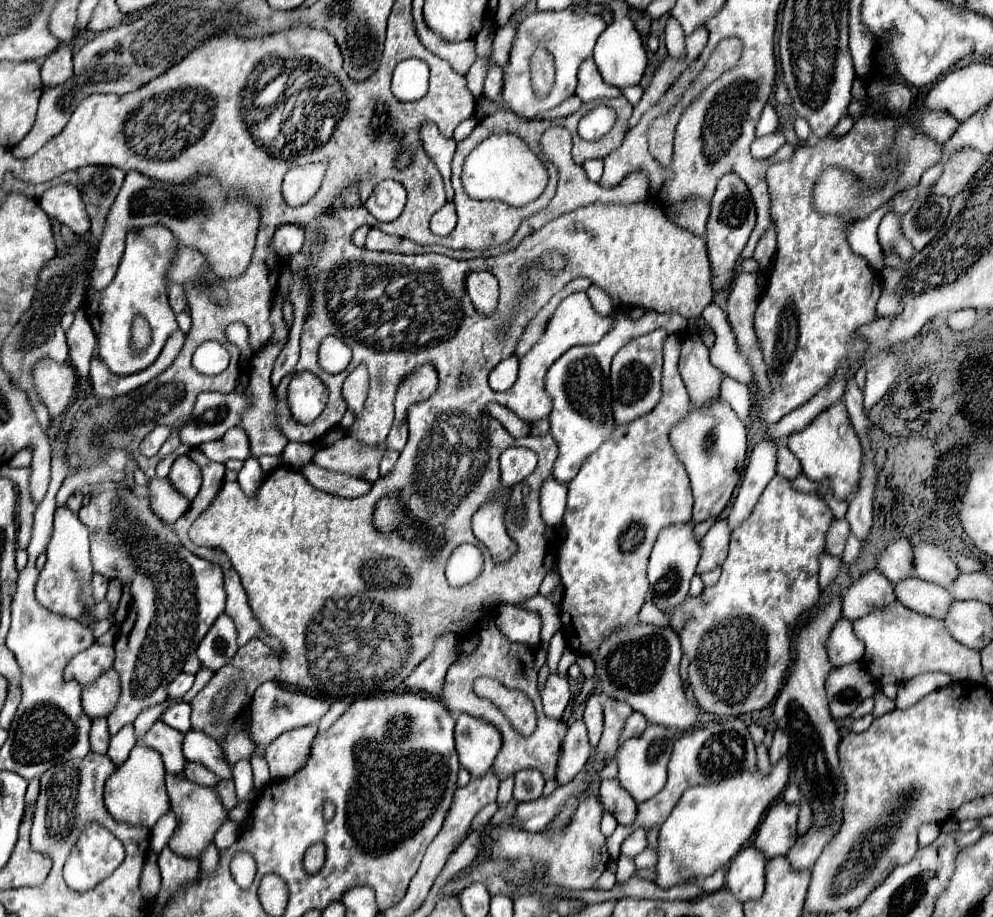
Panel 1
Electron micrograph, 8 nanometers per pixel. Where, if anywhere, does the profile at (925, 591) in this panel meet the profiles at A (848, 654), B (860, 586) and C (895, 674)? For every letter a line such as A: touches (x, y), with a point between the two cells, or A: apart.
A: apart
B: touches (894, 592)
C: touches (918, 612)

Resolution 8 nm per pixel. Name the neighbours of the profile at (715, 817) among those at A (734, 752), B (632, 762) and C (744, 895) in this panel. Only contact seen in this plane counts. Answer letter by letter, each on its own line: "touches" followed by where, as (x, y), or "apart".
A: touches (704, 784)
B: apart
C: touches (735, 854)

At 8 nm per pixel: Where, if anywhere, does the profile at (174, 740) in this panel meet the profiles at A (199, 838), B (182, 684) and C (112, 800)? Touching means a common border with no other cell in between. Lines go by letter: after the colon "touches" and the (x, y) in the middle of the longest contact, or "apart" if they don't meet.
A: touches (174, 773)
B: apart
C: touches (158, 752)

